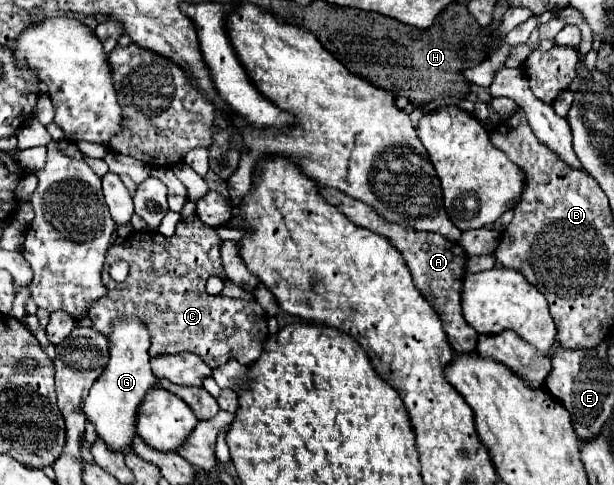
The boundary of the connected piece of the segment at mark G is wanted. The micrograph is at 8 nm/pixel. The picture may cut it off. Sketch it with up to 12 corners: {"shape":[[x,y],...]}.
{"shape":[[121,316],[109,362],[85,416],[113,452],[135,436],[141,400],[155,386],[151,336]]}

